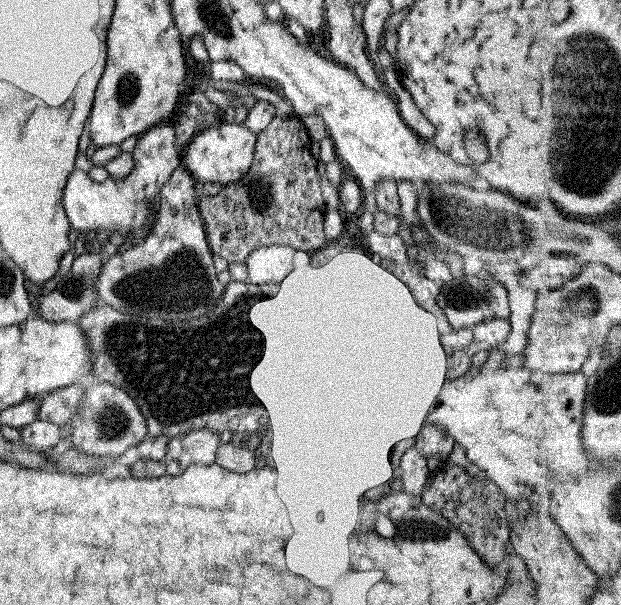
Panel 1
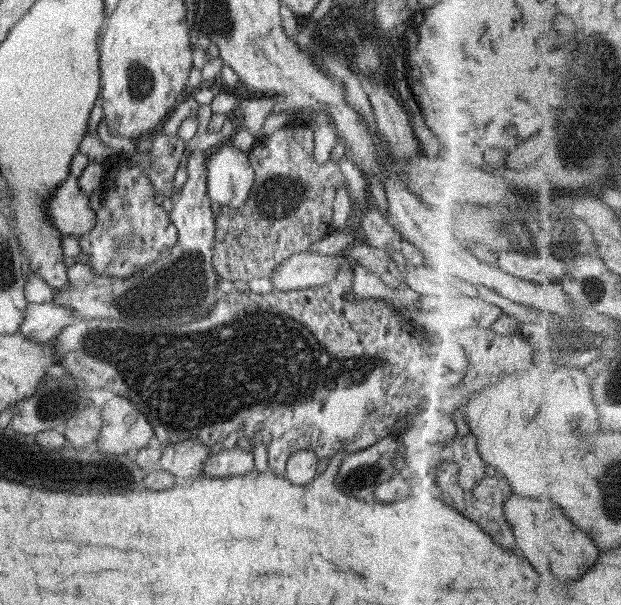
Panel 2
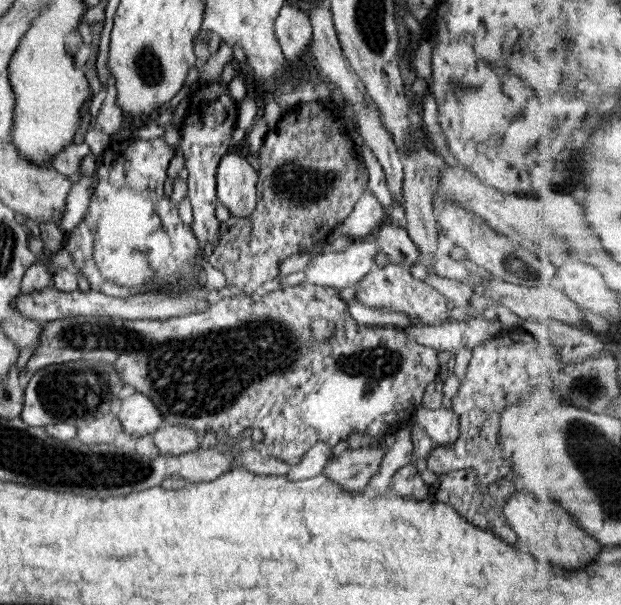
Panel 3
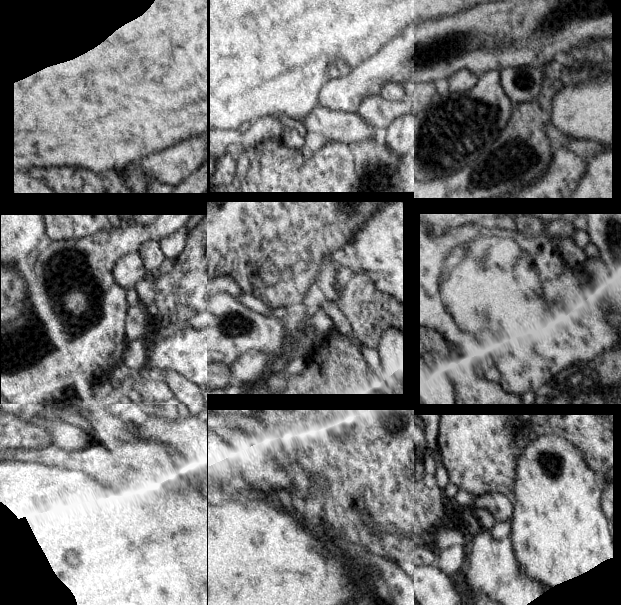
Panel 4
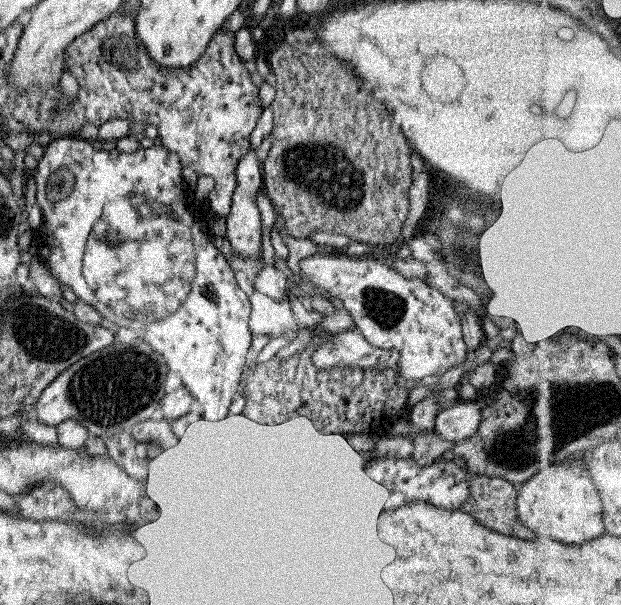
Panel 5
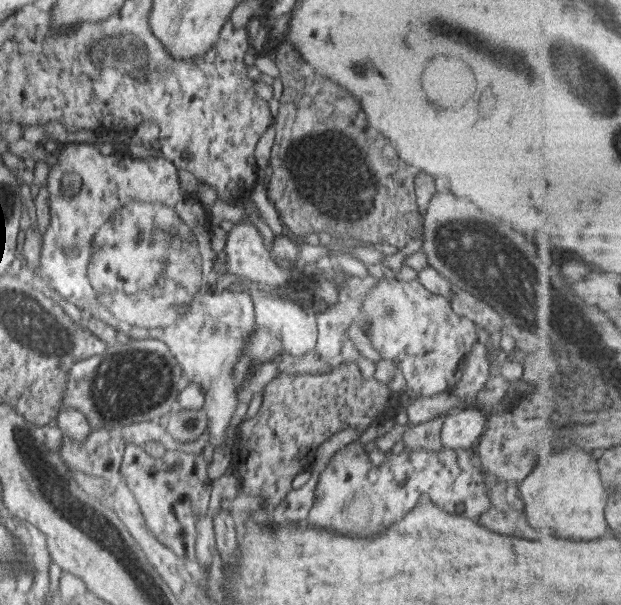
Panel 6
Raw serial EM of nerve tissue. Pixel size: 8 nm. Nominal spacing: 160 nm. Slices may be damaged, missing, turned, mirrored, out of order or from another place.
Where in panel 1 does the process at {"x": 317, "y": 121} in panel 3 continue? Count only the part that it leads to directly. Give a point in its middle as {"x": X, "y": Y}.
{"x": 279, "y": 202}

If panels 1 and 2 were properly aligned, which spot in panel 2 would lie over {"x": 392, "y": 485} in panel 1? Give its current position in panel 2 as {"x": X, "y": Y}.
{"x": 392, "y": 492}

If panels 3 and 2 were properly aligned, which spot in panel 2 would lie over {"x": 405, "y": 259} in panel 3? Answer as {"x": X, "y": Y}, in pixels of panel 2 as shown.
{"x": 405, "y": 266}

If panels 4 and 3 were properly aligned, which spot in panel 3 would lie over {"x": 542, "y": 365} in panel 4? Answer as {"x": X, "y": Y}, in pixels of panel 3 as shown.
{"x": 132, "y": 161}

